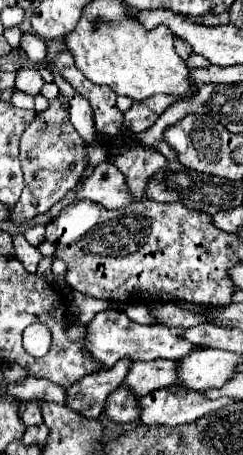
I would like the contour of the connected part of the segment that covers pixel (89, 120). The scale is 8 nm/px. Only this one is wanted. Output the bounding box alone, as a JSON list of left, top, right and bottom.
[54,73,96,143]

